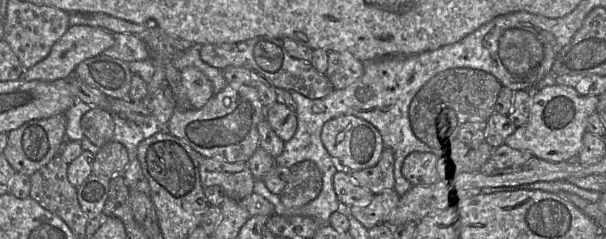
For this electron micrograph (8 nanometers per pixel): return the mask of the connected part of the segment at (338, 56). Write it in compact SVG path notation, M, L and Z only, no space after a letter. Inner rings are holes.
M329 51L325 72L333 89L342 89L355 82L363 74L363 64L348 51Z

